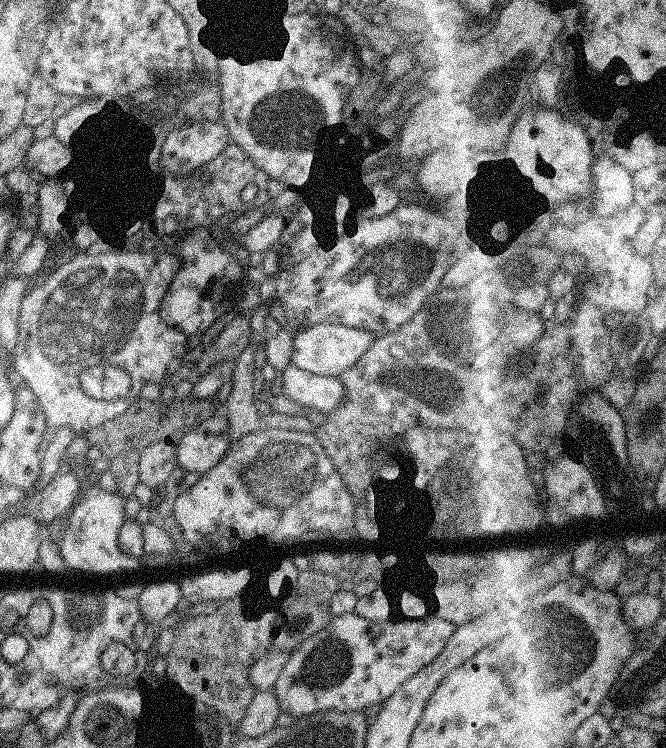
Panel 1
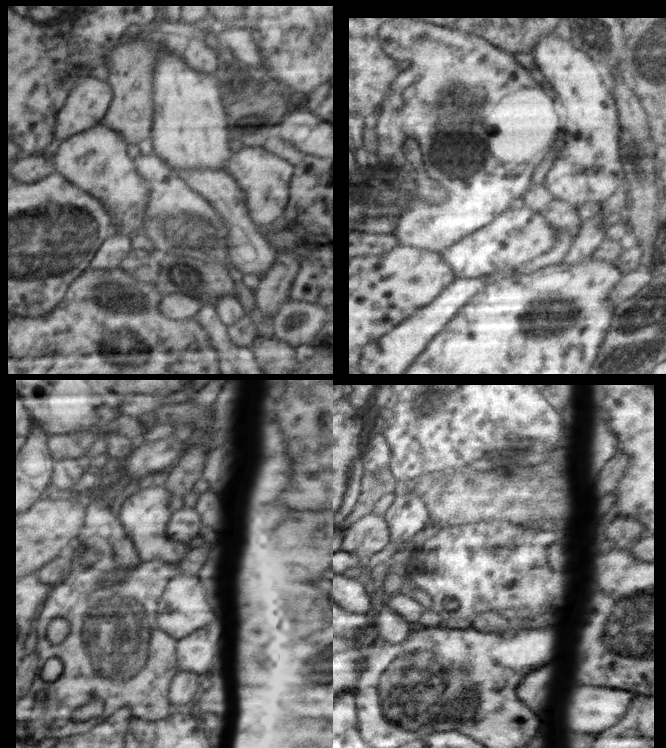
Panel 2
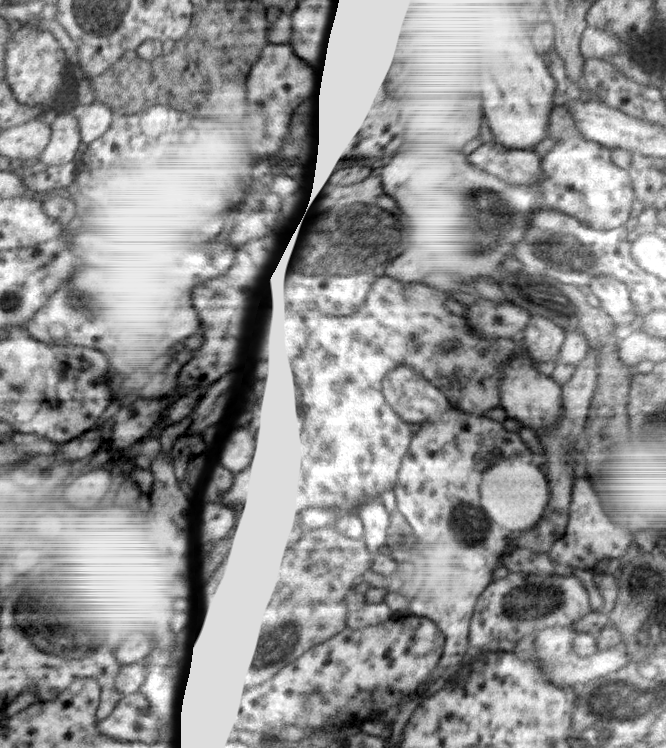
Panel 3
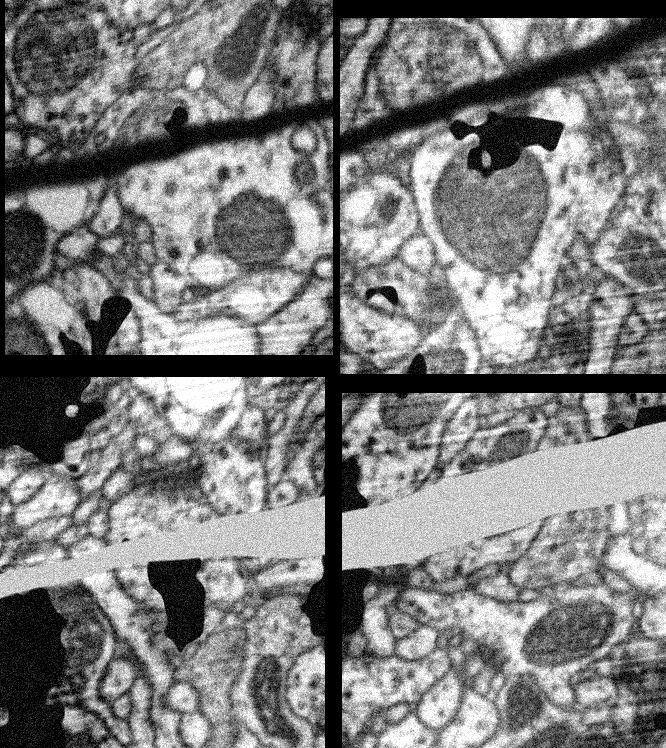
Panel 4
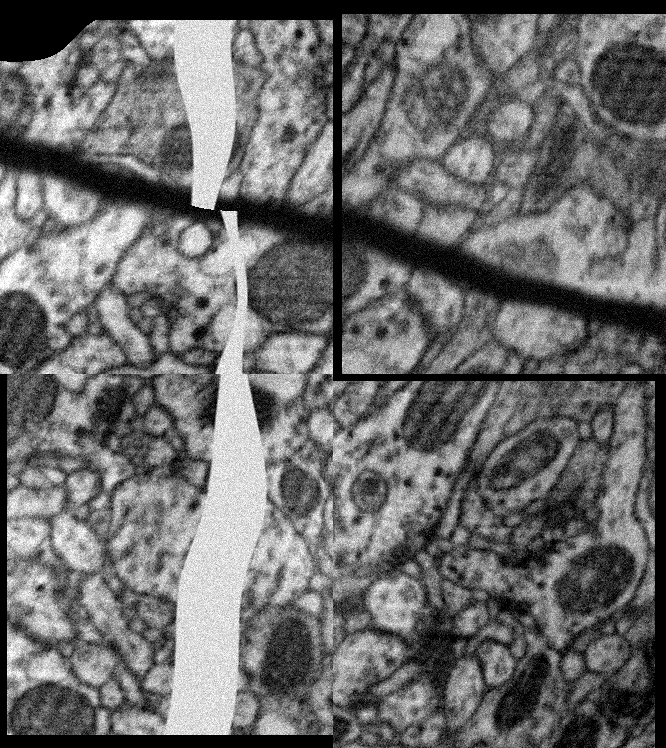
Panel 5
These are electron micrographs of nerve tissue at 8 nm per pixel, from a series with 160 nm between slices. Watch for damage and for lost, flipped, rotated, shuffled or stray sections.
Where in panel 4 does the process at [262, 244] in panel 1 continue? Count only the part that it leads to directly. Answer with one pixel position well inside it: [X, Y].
[80, 243]

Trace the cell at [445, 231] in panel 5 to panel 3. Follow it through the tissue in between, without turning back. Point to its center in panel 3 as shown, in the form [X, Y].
[466, 124]

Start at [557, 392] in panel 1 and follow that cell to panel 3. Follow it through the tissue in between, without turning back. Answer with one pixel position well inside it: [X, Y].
[354, 435]

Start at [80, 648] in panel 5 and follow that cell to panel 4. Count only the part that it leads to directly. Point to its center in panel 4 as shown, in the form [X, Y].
[119, 679]

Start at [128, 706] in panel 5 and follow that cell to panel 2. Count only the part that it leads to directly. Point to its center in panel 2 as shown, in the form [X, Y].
[115, 654]

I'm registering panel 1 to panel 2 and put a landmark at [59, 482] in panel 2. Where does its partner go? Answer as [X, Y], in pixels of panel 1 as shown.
[15, 495]

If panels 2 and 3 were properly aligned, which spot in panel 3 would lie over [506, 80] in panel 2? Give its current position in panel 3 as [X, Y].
[504, 449]

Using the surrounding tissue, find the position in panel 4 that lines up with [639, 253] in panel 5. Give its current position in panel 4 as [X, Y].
[624, 184]

